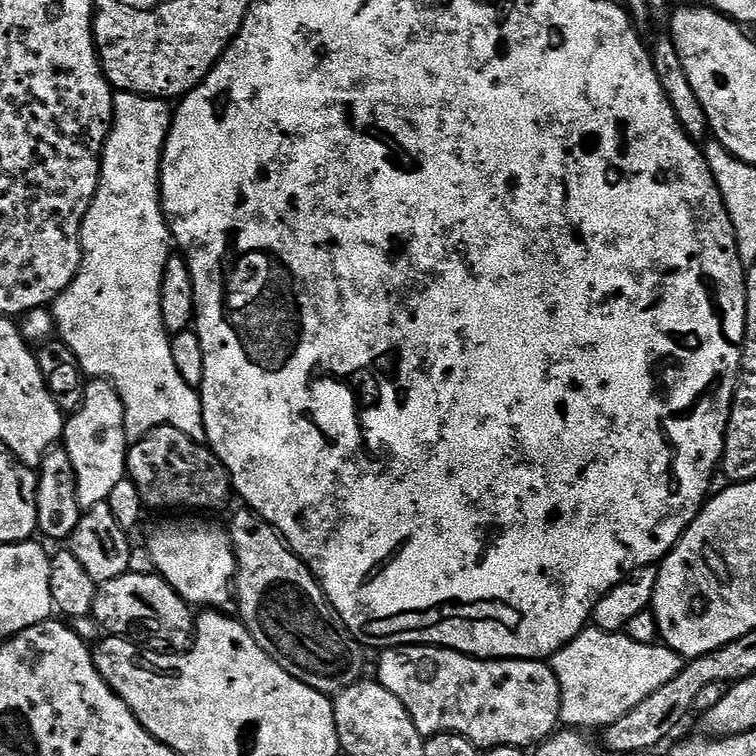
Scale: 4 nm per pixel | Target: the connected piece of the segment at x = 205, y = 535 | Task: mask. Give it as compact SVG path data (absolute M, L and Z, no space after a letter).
M184 518L160 524L148 536L148 552L157 573L164 577L169 589L192 604L204 604L208 610L228 610L234 604L236 555L232 553L232 537L223 527L215 528L204 518Z

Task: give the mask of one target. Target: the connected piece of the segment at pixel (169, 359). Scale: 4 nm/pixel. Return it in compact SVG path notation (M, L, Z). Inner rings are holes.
M116 92L112 101L114 102L112 130L108 133L108 141L104 144L104 153L100 159L98 190L94 194L94 202L90 202L90 210L86 210L86 218L82 222L82 230L80 231L80 249L82 250L80 269L74 278L74 282L70 282L70 286L66 286L63 294L57 300L52 301L50 305L52 321L56 324L59 339L63 340L64 345L72 351L74 358L78 358L78 366L82 366L85 377L93 380L109 380L118 390L124 407L124 425L129 441L138 441L150 430L161 428L164 424L182 430L190 438L203 441L205 439L204 419L202 418L204 407L200 405L200 394L197 389L191 388L186 382L182 382L182 374L178 374L178 366L174 366L174 354L170 354L172 342L170 334L164 329L162 306L160 305L162 274L170 255L170 249L168 249L168 244L170 248L168 217L164 214L164 205L160 199L160 159L164 157L164 143L168 141L168 132L172 129L174 112L169 101L155 100L153 96L139 96L133 92Z

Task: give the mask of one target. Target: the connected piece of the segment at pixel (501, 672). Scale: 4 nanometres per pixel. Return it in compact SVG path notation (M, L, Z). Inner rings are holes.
M414 644L403 648L385 648L379 653L379 656L380 676L378 676L378 683L386 690L390 690L390 694L394 694L394 698L398 698L398 702L402 702L402 706L406 706L414 726L419 730L421 736L425 738L437 736L443 732L453 732L459 736L466 737L471 744L476 745L477 749L480 750L497 748L498 746L514 746L515 748L528 750L533 746L543 744L557 731L560 724L560 687L558 686L558 678L554 674L551 663L544 660L481 658L479 656L468 656L464 652L456 652L453 648L438 648L434 644Z

